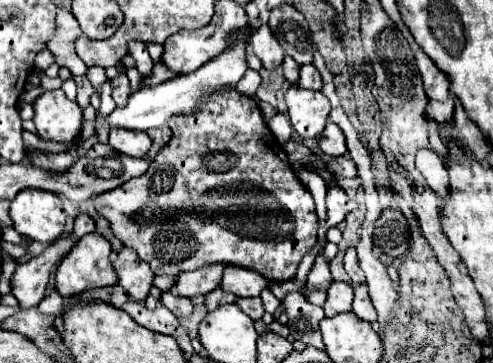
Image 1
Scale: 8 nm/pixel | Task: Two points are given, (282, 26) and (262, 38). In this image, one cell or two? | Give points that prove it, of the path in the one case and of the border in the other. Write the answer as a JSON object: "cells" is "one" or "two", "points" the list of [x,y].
{"cells":"two","points":[[268,24],[269,27],[273,30],[274,36],[277,38],[277,41],[279,41],[281,47],[283,47],[286,56]]}

